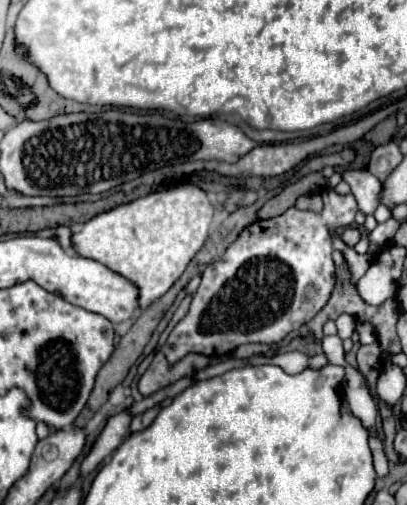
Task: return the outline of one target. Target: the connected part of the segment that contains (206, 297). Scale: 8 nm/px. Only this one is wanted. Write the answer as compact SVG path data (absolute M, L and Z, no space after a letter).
M331 189L325 191L323 197L325 207L321 213L289 207L283 215L251 223L227 247L219 261L205 267L205 271L201 273L201 283L193 295L189 313L175 325L163 347L167 361L175 363L187 353L203 353L209 357L223 355L243 343L279 343L287 333L309 323L325 307L337 281L329 229L353 225L359 207L353 193L339 195Z

